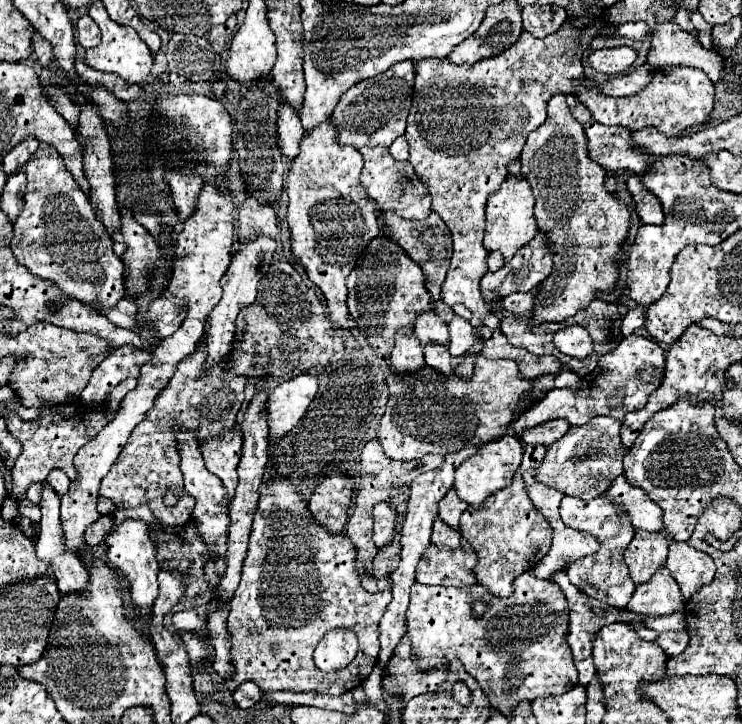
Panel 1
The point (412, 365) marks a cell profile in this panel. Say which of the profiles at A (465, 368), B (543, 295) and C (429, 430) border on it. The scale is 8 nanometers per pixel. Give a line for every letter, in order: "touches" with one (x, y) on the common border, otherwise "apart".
A: apart
B: apart
C: touches (406, 374)

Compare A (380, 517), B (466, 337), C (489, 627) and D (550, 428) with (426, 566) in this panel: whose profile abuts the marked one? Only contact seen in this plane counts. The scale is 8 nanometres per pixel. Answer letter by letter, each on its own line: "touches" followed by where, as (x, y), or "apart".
A: apart
B: apart
C: touches (445, 585)
D: apart

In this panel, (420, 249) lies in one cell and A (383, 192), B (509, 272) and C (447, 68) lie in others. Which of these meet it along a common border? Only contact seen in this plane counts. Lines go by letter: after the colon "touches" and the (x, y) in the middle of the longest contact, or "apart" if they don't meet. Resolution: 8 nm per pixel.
A: touches (401, 217)
B: apart
C: touches (451, 246)

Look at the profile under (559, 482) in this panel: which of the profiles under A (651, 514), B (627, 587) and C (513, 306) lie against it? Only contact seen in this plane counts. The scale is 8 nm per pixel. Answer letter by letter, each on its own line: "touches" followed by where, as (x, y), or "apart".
A: touches (610, 483)
B: touches (583, 499)
C: apart

